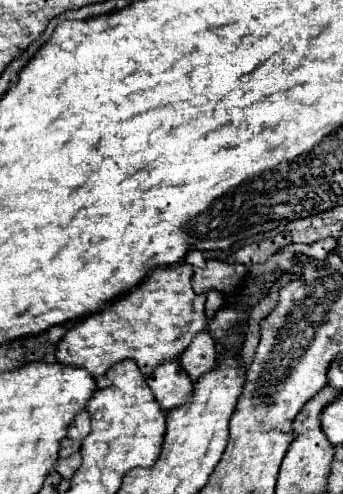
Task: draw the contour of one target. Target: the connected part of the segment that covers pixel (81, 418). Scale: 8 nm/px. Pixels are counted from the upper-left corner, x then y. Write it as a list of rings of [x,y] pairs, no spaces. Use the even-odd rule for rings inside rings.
[[[80,411],[74,417],[74,423],[68,427],[68,437],[74,439],[74,441],[82,441],[88,433],[90,433],[90,413]]]

